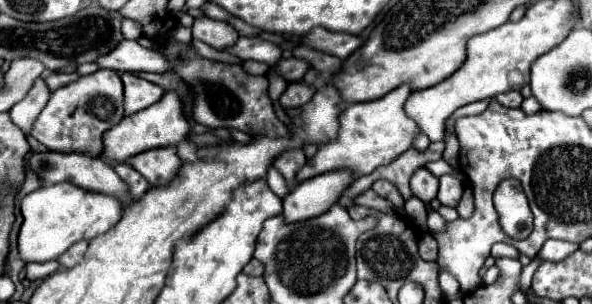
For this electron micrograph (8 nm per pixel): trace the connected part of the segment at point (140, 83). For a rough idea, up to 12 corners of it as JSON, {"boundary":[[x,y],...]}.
{"boundary":[[123,73],[125,115],[147,109],[163,89],[133,73]]}

